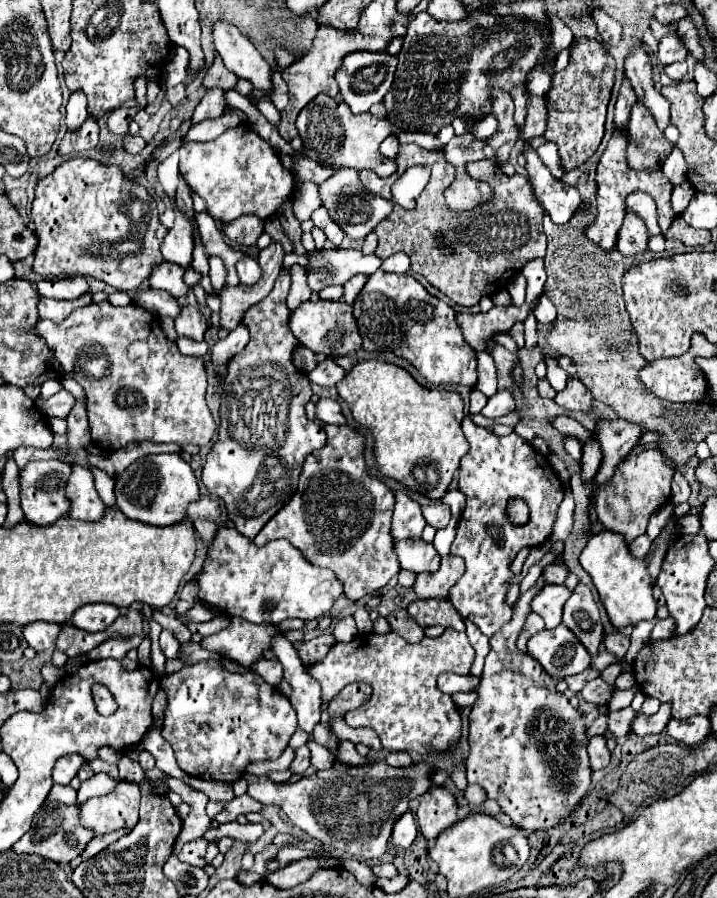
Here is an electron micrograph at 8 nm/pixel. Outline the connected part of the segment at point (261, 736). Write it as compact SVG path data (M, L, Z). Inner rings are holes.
M216 659L184 665L180 671L162 677L162 689L168 695L162 737L172 745L180 769L204 781L238 781L248 763L278 759L296 731L296 711L292 709L288 697L284 697L276 687L268 685L260 675L252 671L226 671Z

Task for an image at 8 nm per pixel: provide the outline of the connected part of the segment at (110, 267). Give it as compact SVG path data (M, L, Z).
M72 157L62 161L50 175L36 183L36 197L32 203L32 219L36 225L38 247L34 251L34 273L42 277L94 277L120 291L138 289L144 279L150 277L152 267L162 263L160 243L168 229L158 221L158 209L154 197L126 177L118 165L108 165L90 157Z

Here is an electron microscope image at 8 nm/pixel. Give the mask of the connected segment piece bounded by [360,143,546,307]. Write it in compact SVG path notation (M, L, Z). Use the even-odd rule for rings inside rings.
M400 145L400 155L396 159L398 171L386 179L380 179L372 171L360 171L360 181L372 193L378 193L384 199L392 199L390 187L392 183L412 165L428 165L432 169L428 187L418 197L418 203L412 211L394 205L394 211L376 225L378 249L376 255L386 259L400 249L410 257L412 271L426 277L430 285L434 285L440 293L444 293L452 303L472 307L478 305L482 297L490 297L496 291L504 289L512 277L532 259L546 255L546 237L542 231L544 209L538 205L532 185L524 175L504 175L500 165L492 165L492 161L474 163L474 177L486 181L494 193L494 197L472 211L450 211L444 199L444 191L456 179L456 169L452 163L444 159L442 151L426 151L418 145ZM444 235L444 243L454 249L452 255L444 255L438 249L436 237Z

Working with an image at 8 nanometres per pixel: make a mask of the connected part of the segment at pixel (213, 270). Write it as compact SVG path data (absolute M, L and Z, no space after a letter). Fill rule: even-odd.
M210 257L210 279L218 293L226 287L226 267L220 257Z

